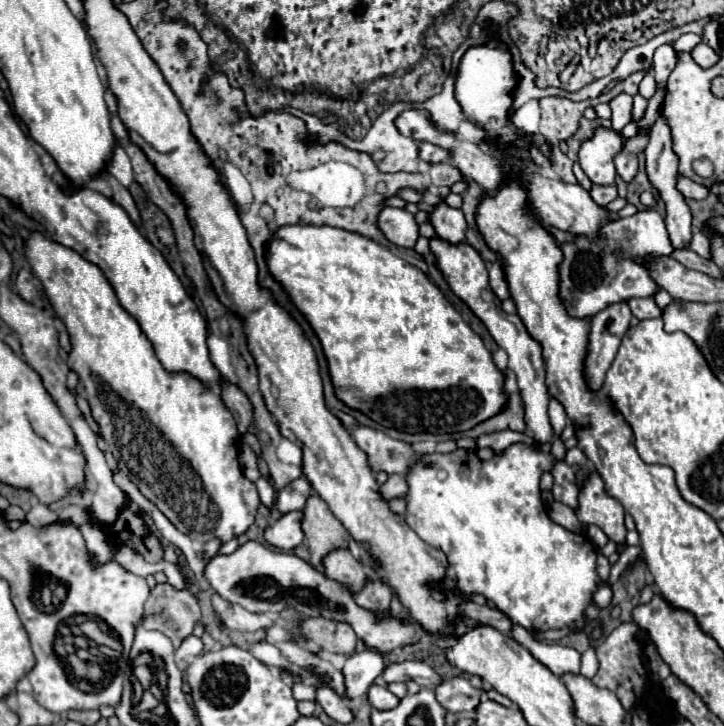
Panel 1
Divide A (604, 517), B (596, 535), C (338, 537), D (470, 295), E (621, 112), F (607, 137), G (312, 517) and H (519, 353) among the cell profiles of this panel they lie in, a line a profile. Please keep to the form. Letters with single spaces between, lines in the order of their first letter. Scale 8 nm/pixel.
A
B
C G
D H
E
F

